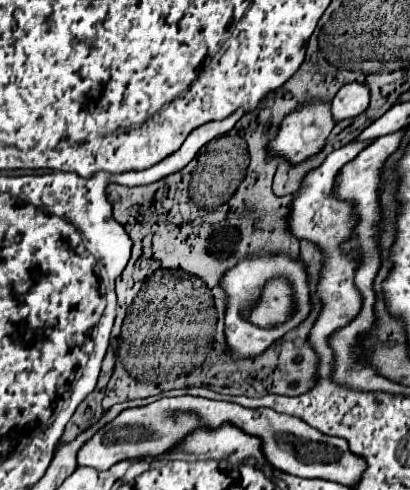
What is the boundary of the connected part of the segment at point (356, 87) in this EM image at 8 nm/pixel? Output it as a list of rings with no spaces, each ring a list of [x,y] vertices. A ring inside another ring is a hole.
[[[358,82],[346,84],[332,98],[332,118],[336,122],[354,118],[368,108],[368,102],[370,102],[370,94],[364,84],[358,84]]]

